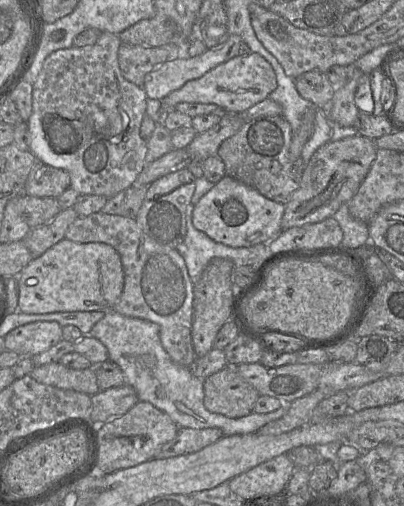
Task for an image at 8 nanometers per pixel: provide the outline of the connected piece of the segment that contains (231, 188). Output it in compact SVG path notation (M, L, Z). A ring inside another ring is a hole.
M225 175L195 205L192 222L194 227L215 242L229 247L252 247L269 243L281 232L285 205L270 200L256 189Z

